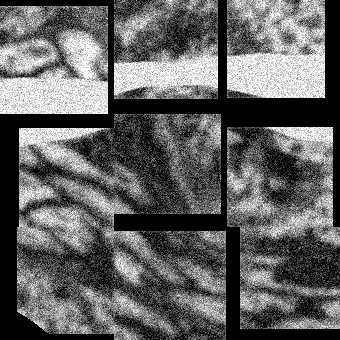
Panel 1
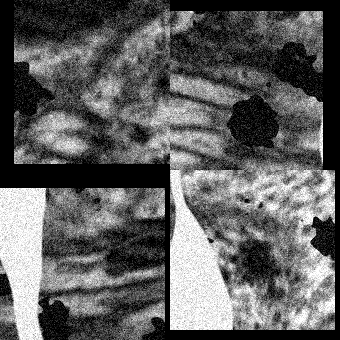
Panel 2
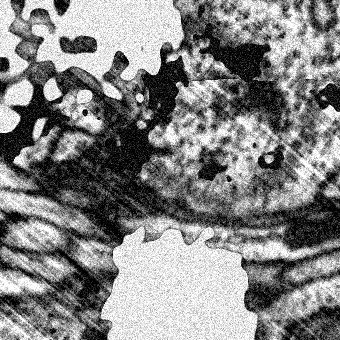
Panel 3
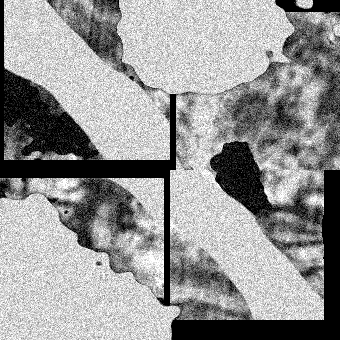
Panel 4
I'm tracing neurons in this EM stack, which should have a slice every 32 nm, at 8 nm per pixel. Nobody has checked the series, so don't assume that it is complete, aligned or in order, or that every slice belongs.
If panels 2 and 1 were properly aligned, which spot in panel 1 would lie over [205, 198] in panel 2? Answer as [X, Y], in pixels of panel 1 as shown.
[234, 1]

